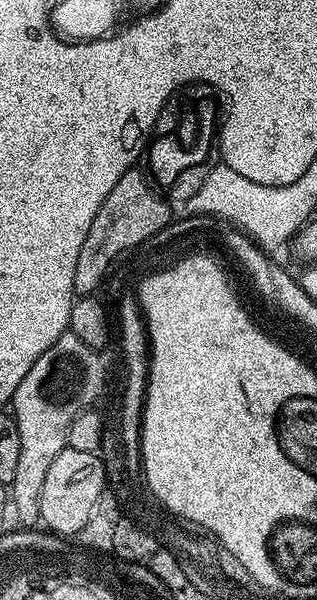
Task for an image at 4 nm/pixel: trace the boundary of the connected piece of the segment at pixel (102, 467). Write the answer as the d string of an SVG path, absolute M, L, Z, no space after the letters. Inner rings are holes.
M63 449L61 455L57 455L57 459L53 459L53 463L45 475L45 484L41 486L40 522L50 532L56 530L70 532L79 529L87 520L87 514L95 502L95 497L98 496L100 486L104 486L106 481L107 467L104 458L99 453Z

